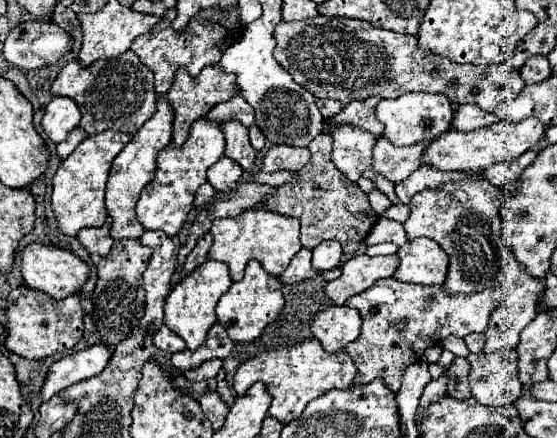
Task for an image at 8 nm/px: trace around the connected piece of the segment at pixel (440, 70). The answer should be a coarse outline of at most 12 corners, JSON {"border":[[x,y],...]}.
{"border":[[316,16],[276,62],[316,98],[442,92],[494,112],[524,80],[452,64],[412,34]]}

